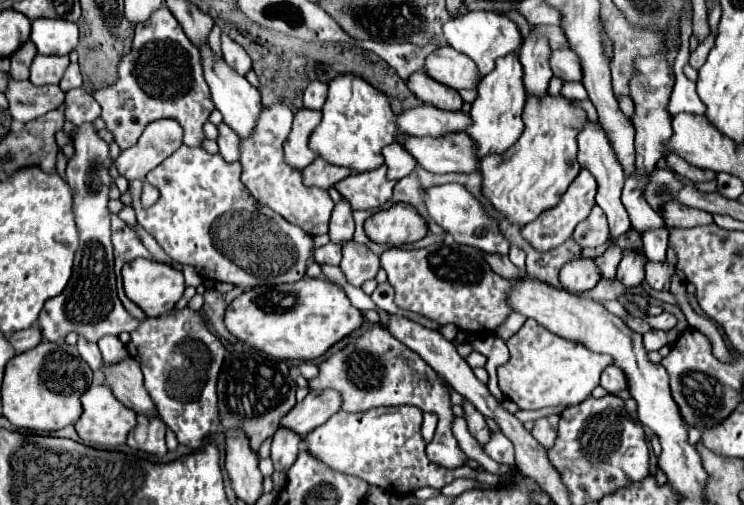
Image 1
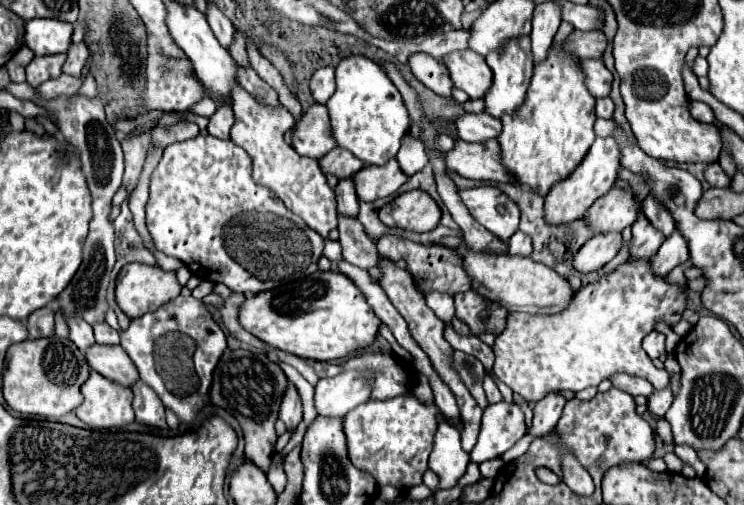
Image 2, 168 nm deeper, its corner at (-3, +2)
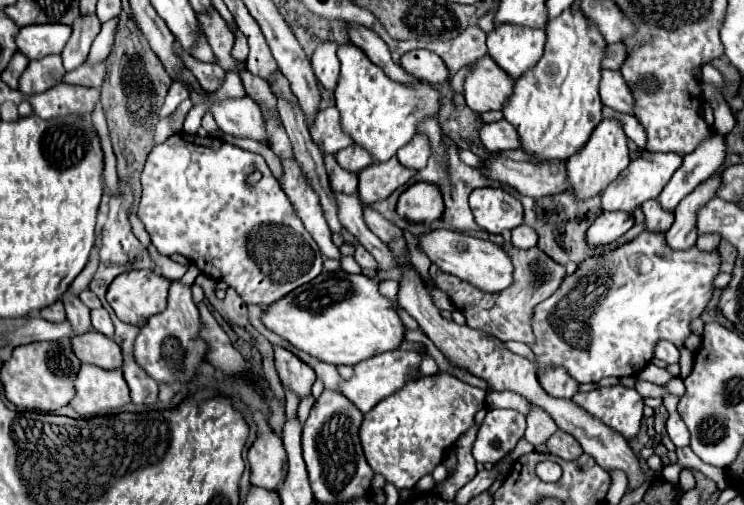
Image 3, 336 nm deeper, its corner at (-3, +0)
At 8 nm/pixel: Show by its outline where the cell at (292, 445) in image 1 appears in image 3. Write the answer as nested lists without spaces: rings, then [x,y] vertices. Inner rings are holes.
[[[274,348],[274,354],[276,354],[276,372],[280,376],[280,384],[284,388],[290,388],[300,400],[310,396],[310,388],[316,380],[314,370],[284,348]]]

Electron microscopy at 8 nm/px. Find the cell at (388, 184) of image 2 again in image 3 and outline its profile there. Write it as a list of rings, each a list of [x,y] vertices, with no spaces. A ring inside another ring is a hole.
[[[392,158],[384,164],[370,164],[358,172],[358,196],[364,204],[380,202],[388,198],[396,188],[408,184],[414,178],[414,170],[404,168],[398,158]]]

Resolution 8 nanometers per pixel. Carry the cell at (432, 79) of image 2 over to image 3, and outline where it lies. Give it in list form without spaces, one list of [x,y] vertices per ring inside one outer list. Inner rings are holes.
[[[430,50],[406,52],[400,60],[400,66],[404,66],[406,72],[412,72],[412,76],[416,76],[418,80],[430,82],[434,86],[442,86],[450,78],[442,58]]]

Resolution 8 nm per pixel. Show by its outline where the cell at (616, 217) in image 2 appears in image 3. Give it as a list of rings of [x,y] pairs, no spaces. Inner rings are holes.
[[[642,152],[640,158],[632,160],[628,164],[628,168],[624,172],[620,172],[620,176],[602,192],[602,210],[604,212],[628,212],[634,214],[634,210],[638,206],[642,206],[646,200],[656,198],[660,194],[660,188],[664,188],[664,184],[672,178],[672,174],[680,168],[682,158],[676,154],[652,154],[652,152]]]

